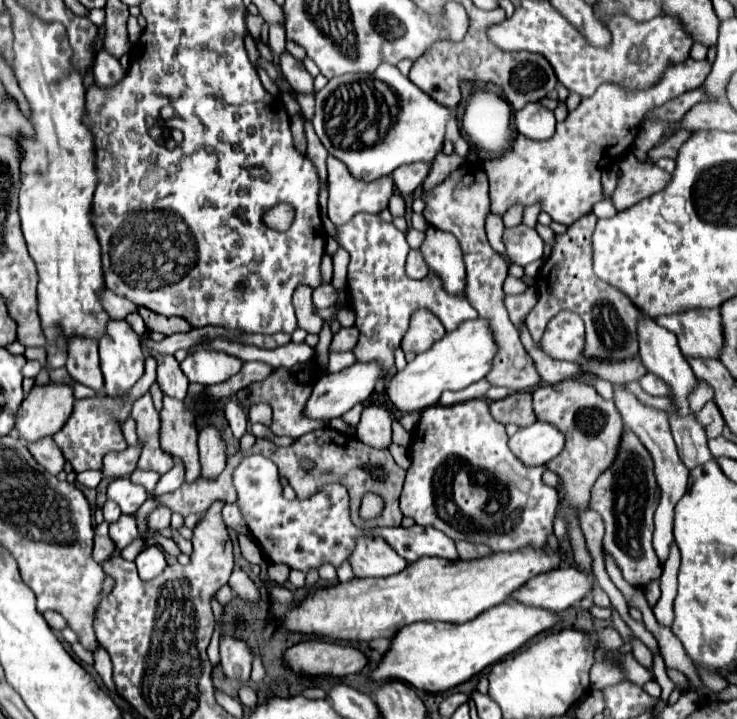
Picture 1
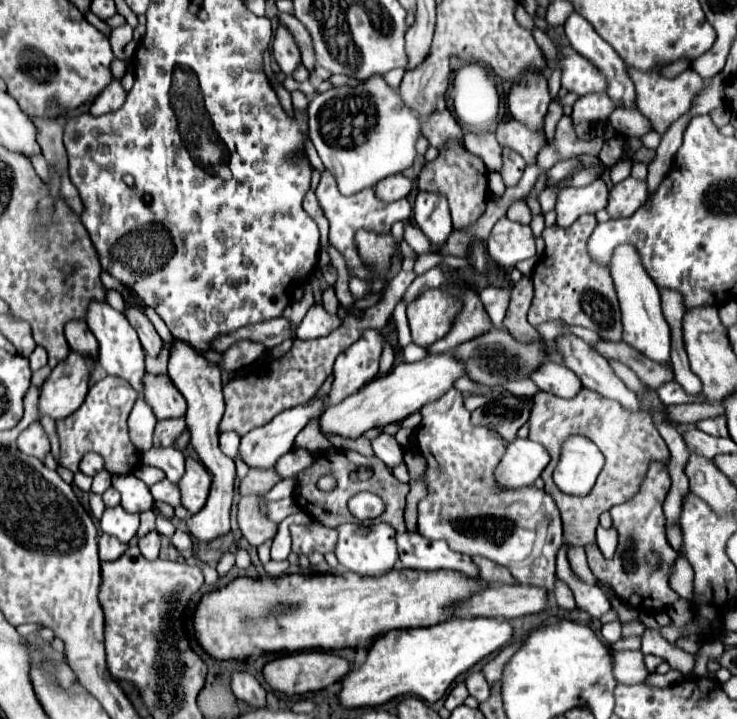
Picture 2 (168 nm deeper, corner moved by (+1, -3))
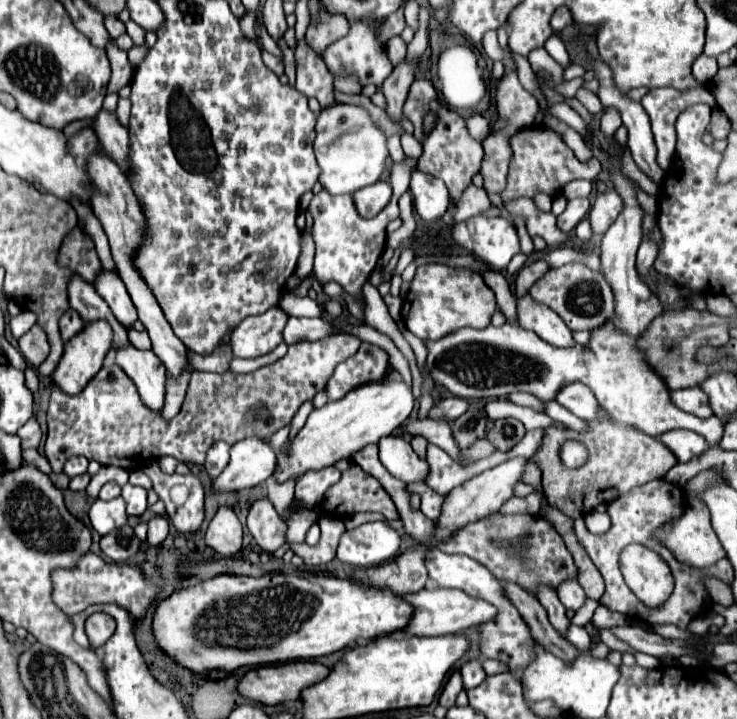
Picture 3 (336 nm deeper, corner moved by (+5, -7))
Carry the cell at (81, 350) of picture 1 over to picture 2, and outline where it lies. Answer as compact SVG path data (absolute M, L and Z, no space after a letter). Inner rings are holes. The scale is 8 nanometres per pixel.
M70 321L66 325L66 341L74 353L80 353L92 363L98 361L98 343L92 331L88 329L86 321Z

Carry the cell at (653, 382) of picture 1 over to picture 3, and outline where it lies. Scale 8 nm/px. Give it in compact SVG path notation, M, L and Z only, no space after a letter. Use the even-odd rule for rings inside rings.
M698 387L672 391L672 401L682 411L692 413L696 417L710 417L712 415L712 407L708 403L708 395L702 389L698 389Z

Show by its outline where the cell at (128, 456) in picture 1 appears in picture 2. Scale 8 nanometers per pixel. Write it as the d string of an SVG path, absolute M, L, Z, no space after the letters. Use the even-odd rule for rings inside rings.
M86 453L82 463L80 463L80 471L84 475L90 475L90 477L94 477L96 473L100 473L104 469L106 469L106 463L104 463L102 455L98 455L98 453Z

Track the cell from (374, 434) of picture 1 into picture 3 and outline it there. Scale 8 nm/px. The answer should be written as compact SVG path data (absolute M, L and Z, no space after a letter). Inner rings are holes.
M384 437L380 443L380 459L382 465L402 483L410 485L410 483L418 483L418 481L426 481L428 477L428 463L424 459L420 459L414 449L410 447L408 441L398 439L398 437Z

